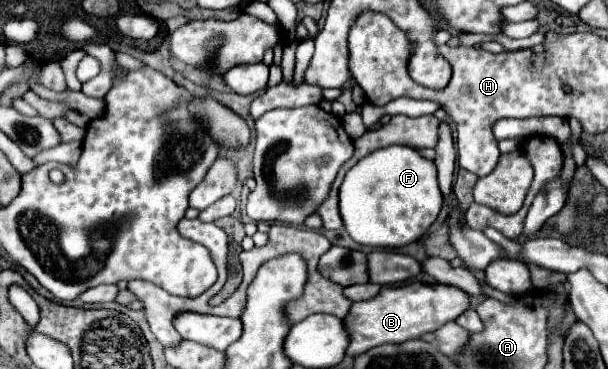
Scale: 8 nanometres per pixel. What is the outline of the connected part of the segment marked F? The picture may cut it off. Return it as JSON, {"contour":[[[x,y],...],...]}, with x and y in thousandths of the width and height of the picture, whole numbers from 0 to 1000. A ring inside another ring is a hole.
{"contour":[[[638,396],[599,423],[599,434],[586,439],[569,466],[566,493],[559,504],[559,585],[569,629],[582,656],[612,672],[661,672],[668,661],[688,656],[720,591],[724,564],[727,526],[720,509],[714,439],[701,434],[681,401],[671,396]]]}

